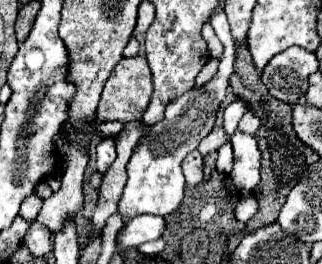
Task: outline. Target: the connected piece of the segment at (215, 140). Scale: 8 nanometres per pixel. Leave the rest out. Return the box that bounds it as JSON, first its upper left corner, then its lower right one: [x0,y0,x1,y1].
[199,128,225,156]

